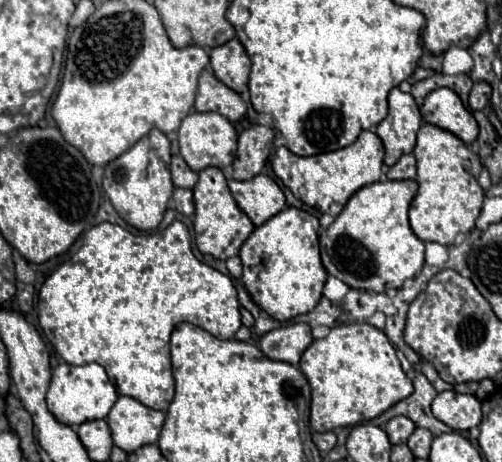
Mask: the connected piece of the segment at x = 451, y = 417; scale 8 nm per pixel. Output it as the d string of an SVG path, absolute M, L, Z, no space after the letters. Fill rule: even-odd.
M443 391L433 399L431 411L455 431L467 431L481 423L481 401L475 395Z

